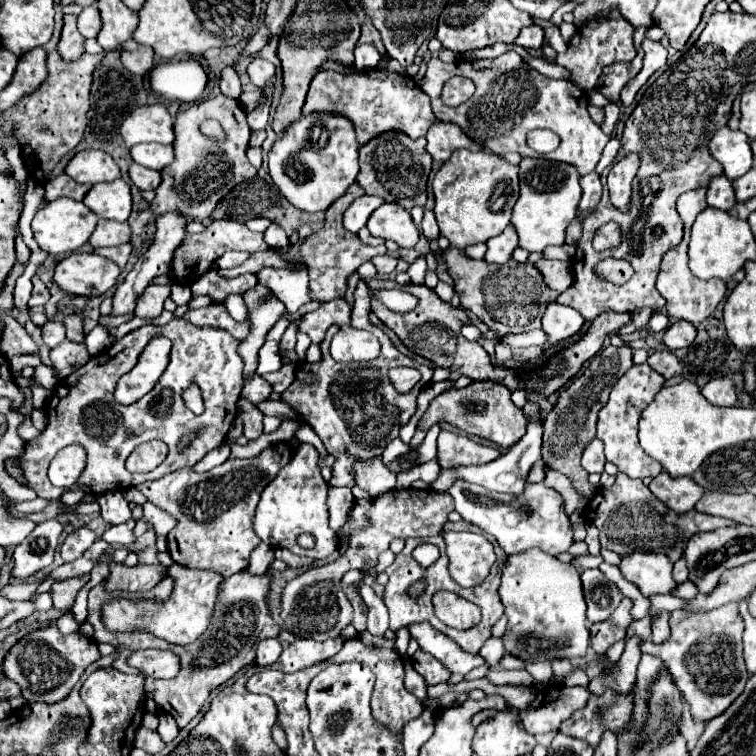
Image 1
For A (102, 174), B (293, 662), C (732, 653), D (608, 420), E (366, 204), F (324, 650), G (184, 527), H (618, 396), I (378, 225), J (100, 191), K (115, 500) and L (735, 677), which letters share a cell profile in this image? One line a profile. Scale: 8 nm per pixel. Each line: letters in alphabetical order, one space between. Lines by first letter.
A
B F
C L
D H
E
G
I
J
K

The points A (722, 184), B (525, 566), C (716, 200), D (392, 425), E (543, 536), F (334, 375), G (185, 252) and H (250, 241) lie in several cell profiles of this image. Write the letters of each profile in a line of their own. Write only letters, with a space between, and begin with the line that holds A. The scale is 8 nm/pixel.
A C
B
D F
E
G H

